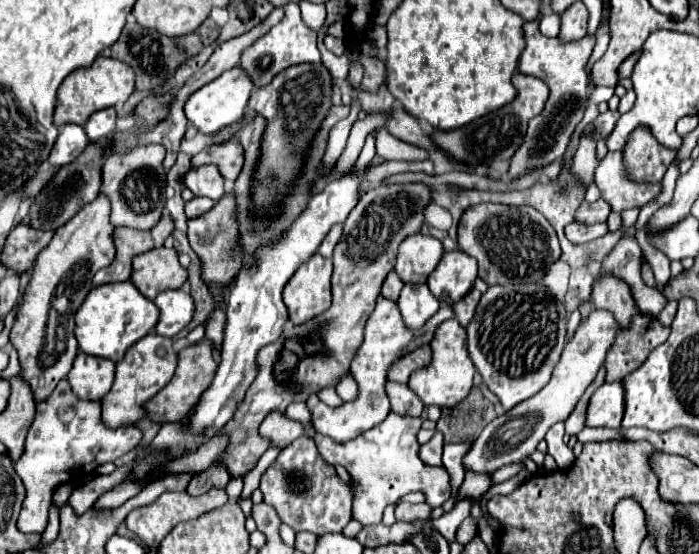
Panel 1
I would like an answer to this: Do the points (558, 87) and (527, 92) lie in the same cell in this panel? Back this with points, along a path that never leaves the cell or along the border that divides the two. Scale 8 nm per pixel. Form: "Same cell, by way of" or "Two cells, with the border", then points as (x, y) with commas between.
Two cells, with the border (519, 146), (527, 132), (528, 122), (543, 112), (543, 107), (546, 105), (545, 101), (547, 101), (549, 96), (549, 87), (541, 79), (516, 72)

